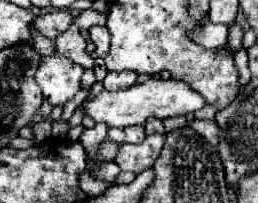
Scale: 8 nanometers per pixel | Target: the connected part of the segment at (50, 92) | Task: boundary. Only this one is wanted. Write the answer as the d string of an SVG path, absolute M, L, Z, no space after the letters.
M54 53L42 59L36 71L36 83L50 105L64 107L64 103L78 93L82 73L84 69L80 65L72 63L60 53Z

